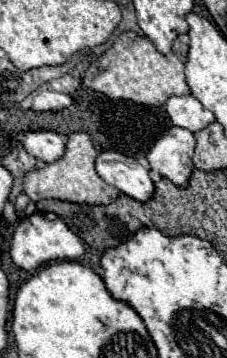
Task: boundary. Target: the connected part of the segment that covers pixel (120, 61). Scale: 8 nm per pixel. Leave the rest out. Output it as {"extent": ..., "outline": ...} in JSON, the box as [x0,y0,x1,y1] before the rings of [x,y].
{"extent":[82,32,190,106],"outline":[[[122,32],[112,46],[98,58],[98,64],[90,64],[82,74],[82,84],[106,94],[114,100],[132,100],[146,106],[162,106],[170,96],[188,94],[190,88],[184,80],[184,62],[188,52],[188,36],[179,35],[170,54],[156,52],[154,44],[136,32]]]}

